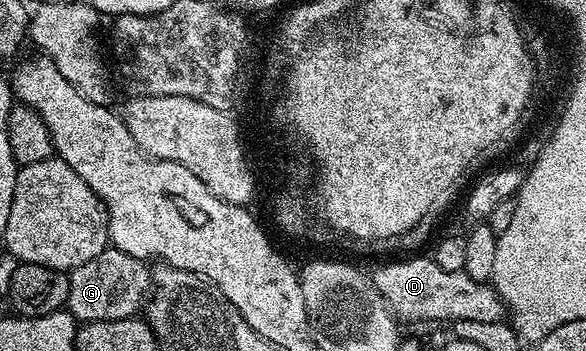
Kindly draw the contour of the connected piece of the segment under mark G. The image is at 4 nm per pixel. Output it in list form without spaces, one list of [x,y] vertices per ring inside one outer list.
[[[108,246],[97,258],[89,258],[81,266],[70,269],[67,279],[66,311],[76,321],[89,320],[129,320],[136,315],[143,291],[148,291],[149,280],[143,274],[143,266],[135,257],[121,249]]]

